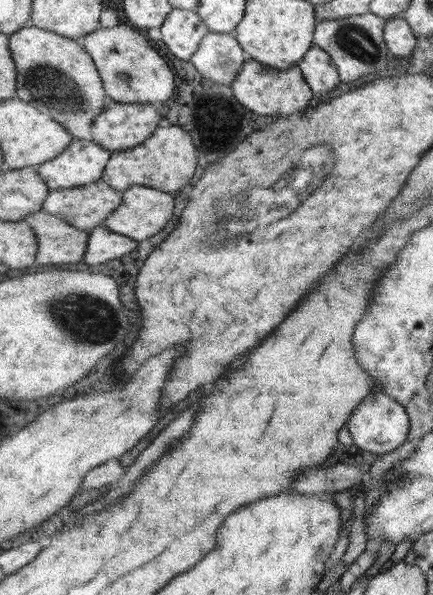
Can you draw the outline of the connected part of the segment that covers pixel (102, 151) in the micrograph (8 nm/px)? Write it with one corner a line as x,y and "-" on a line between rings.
77,139
61,156
36,166
51,189
70,189
99,182
114,152
94,140

